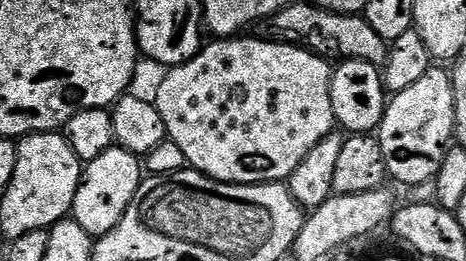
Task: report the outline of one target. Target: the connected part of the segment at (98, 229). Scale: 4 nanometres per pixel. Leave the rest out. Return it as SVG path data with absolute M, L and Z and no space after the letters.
M112 148L104 152L104 156L96 156L96 160L85 163L72 211L74 221L92 236L110 234L112 228L120 224L124 212L128 212L143 177L144 166L139 155L121 148Z

